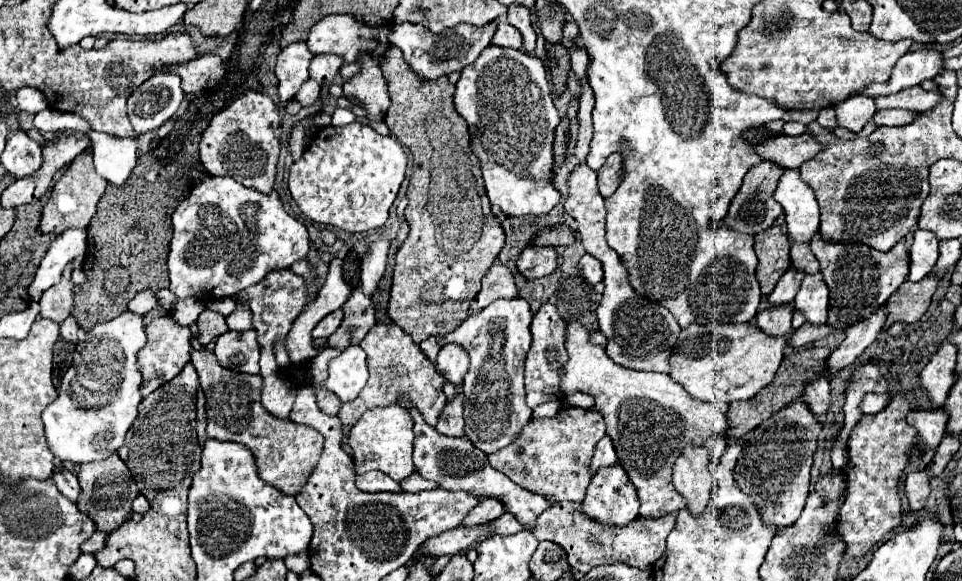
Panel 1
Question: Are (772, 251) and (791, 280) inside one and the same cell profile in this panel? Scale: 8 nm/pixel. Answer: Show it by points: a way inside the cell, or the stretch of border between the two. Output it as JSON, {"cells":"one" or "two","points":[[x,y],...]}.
{"cells":"two","points":[[768,297],[775,289],[781,276],[789,269],[789,266],[792,266]]}

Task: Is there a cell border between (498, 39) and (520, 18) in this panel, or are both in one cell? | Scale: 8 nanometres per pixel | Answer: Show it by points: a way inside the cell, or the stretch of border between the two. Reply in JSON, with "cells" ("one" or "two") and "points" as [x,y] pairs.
{"cells":"two","points":[[505,18],[506,21],[508,21],[508,23],[511,24],[512,27],[515,27],[521,33],[521,38],[523,41],[522,49]]}

